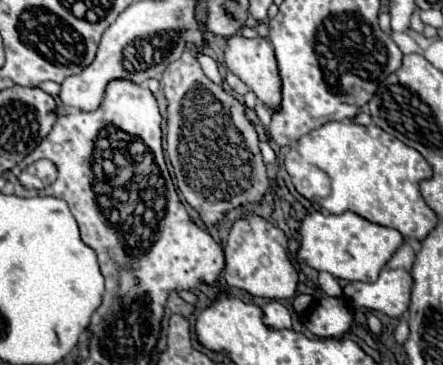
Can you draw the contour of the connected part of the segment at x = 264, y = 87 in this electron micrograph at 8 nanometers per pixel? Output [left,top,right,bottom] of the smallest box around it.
[225,35,281,111]

